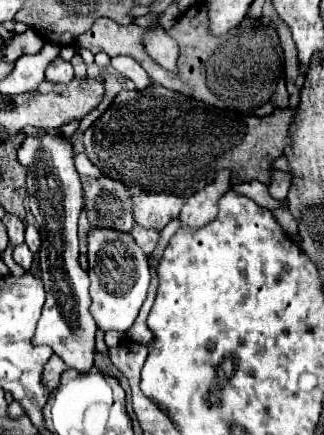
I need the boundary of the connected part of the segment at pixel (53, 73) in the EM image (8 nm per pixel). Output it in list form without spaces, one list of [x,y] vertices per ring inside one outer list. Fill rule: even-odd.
[[[55,58],[45,70],[45,80],[53,84],[69,84],[69,80],[73,80],[73,66],[61,58]]]

